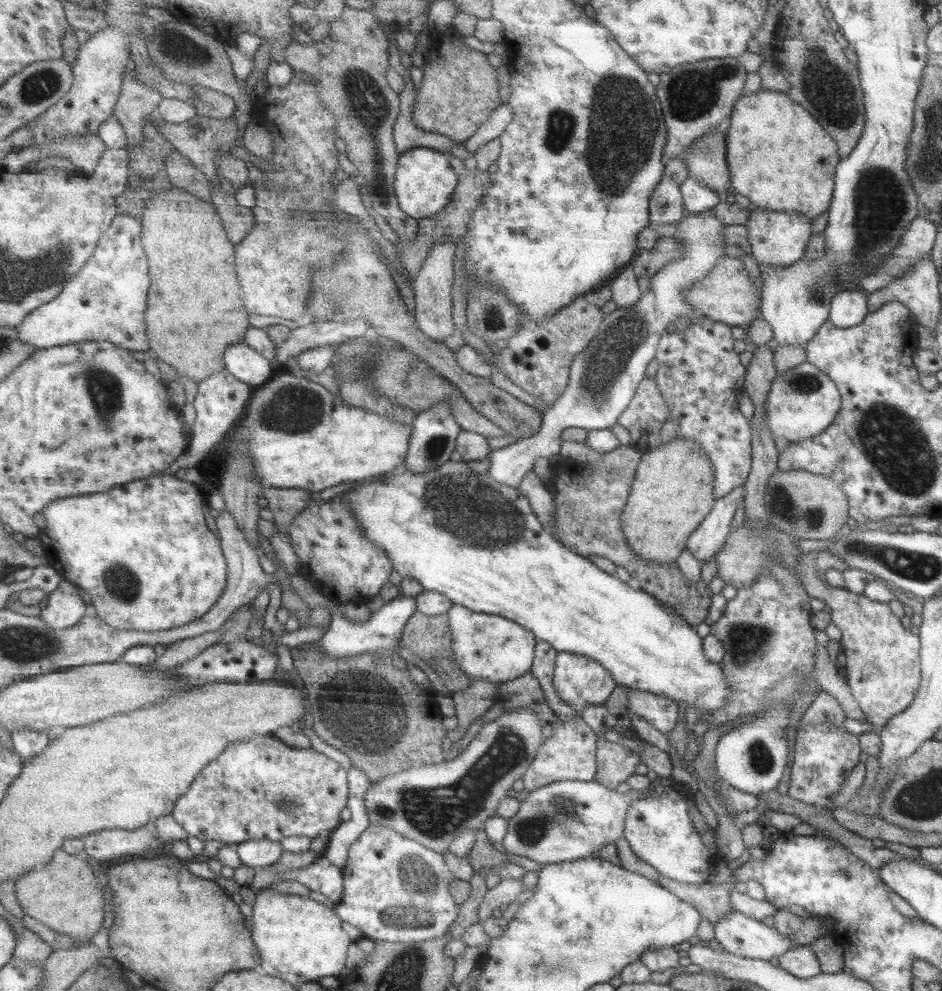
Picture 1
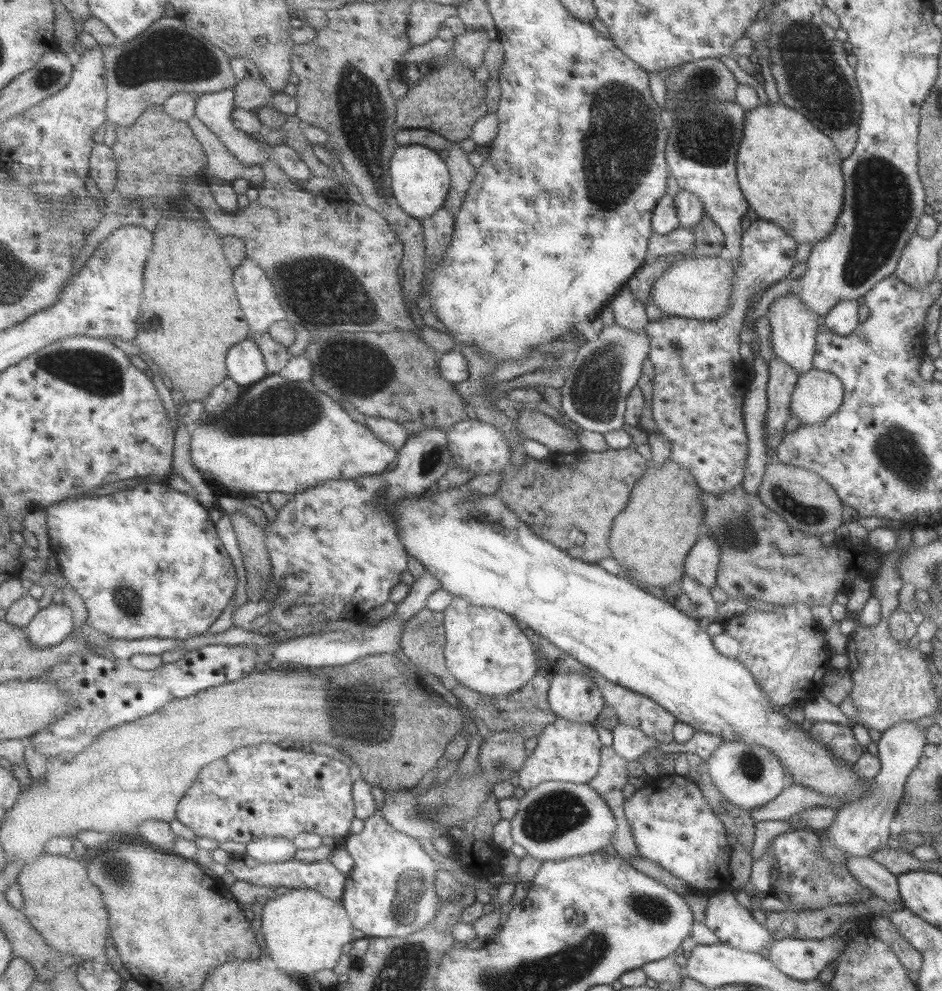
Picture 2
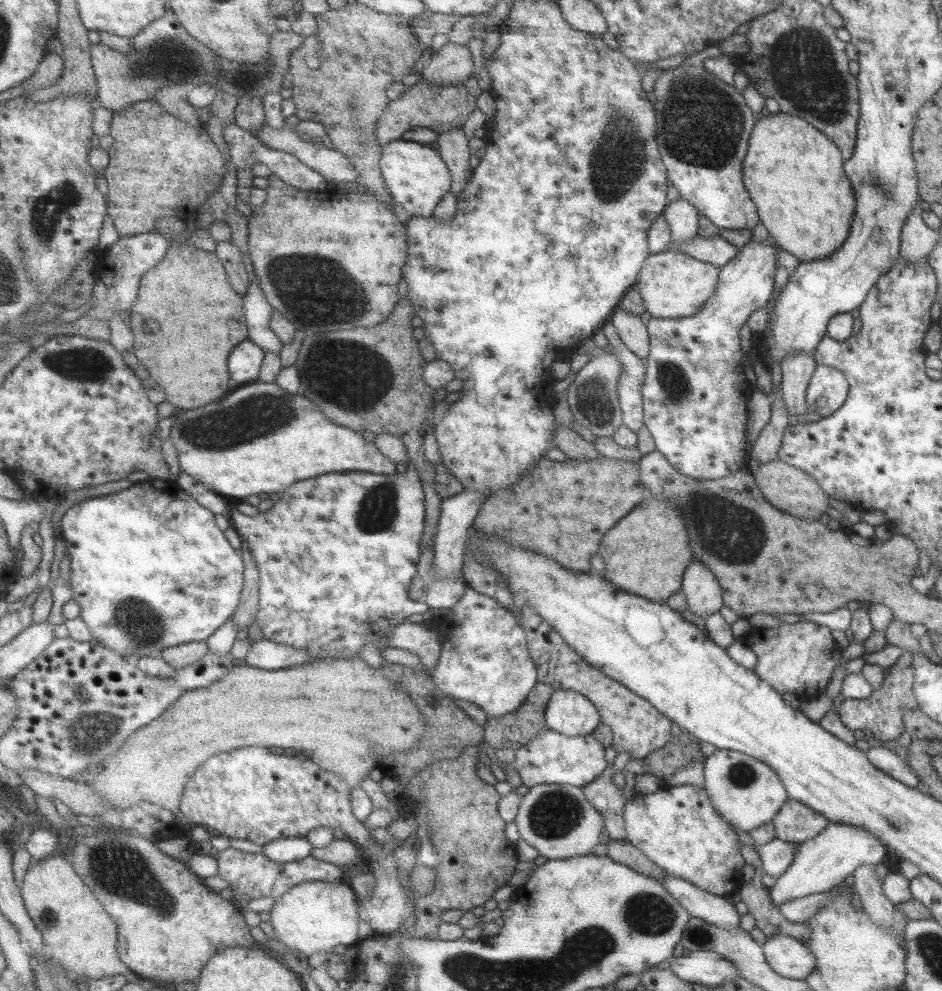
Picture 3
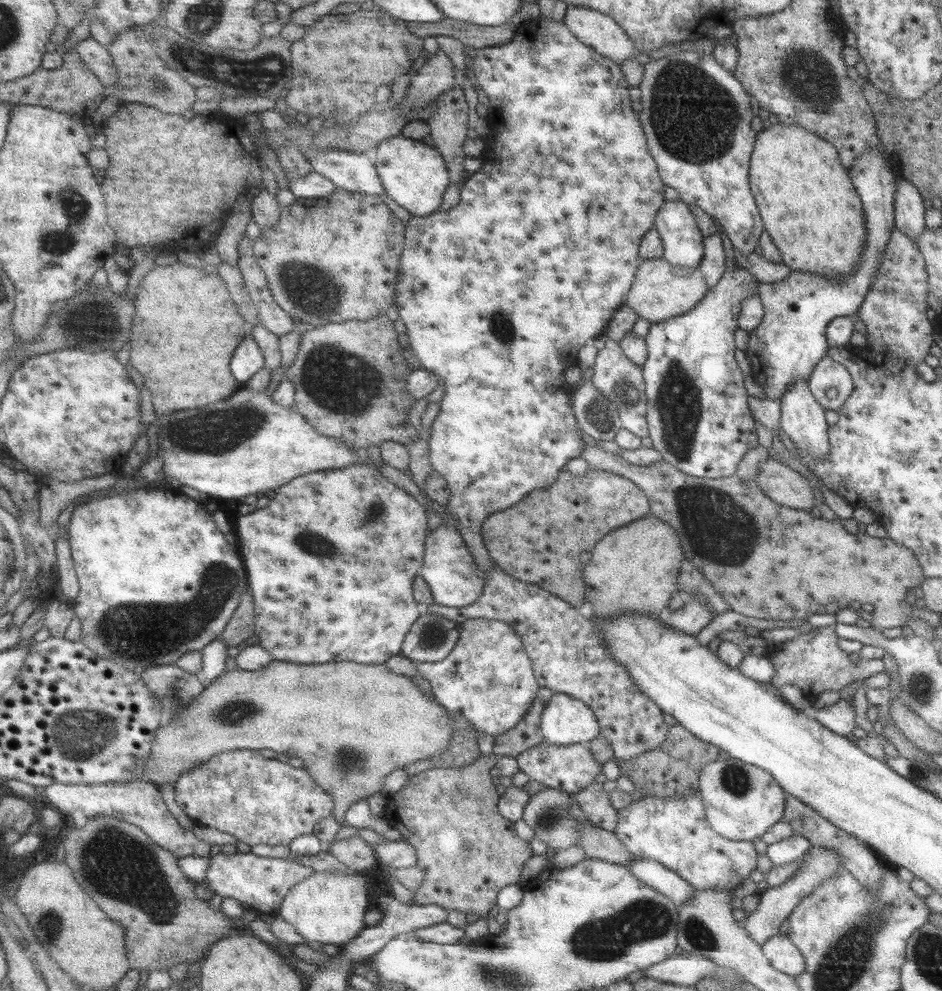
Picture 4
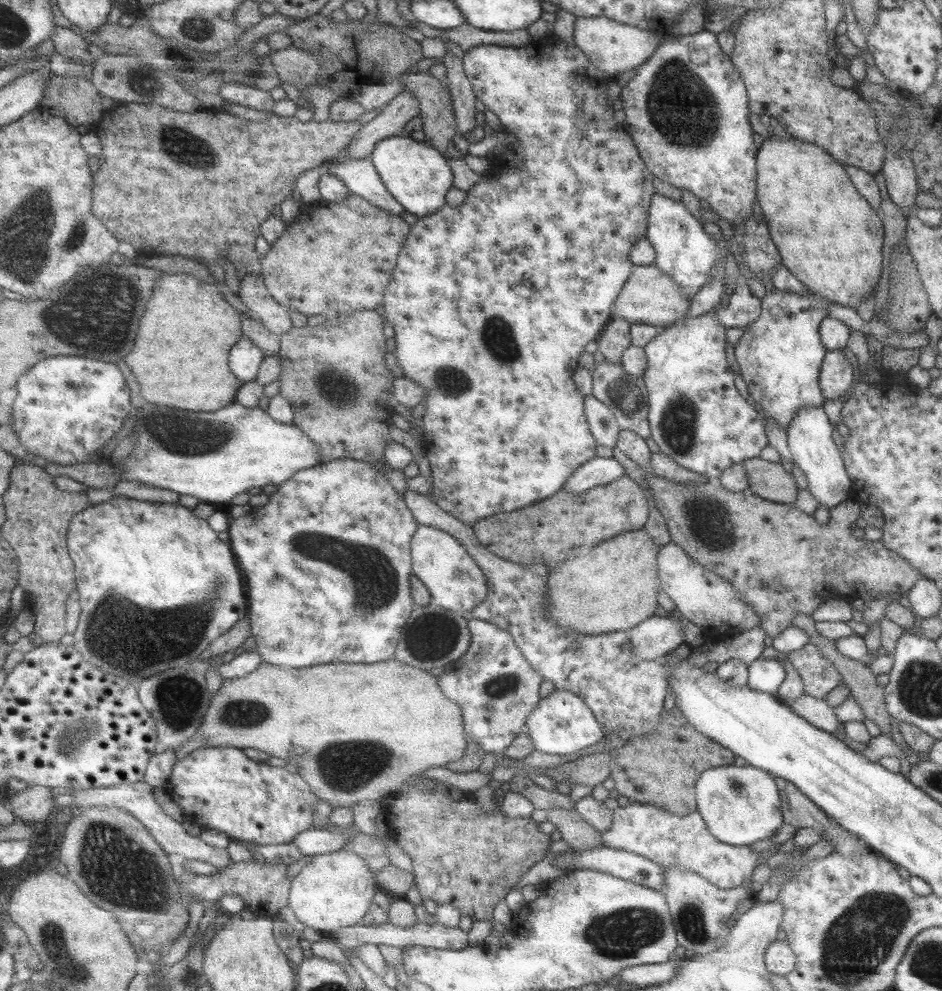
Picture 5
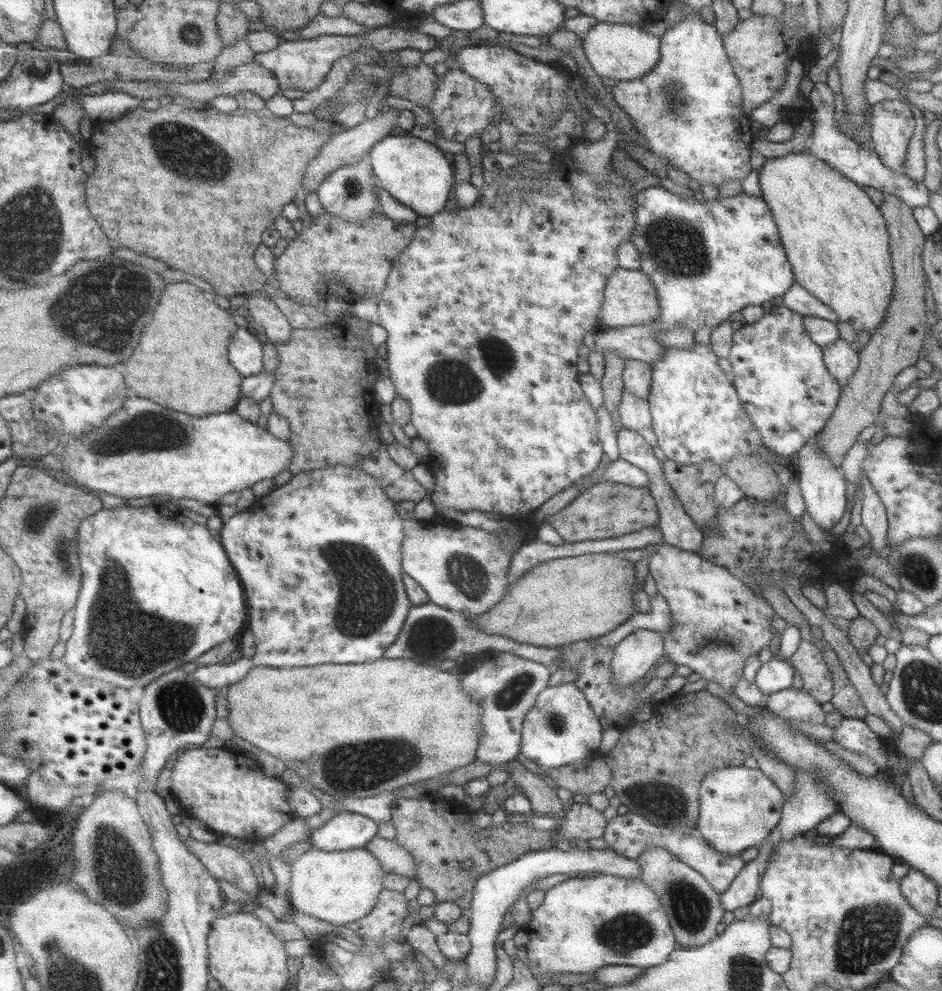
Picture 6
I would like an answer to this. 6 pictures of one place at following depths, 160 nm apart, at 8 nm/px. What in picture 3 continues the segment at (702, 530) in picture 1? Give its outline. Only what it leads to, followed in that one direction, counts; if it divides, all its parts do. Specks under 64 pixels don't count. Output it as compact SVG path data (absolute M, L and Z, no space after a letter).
M699 560L685 567L681 592L685 596L687 609L702 619L710 612L718 612L723 606L716 576Z

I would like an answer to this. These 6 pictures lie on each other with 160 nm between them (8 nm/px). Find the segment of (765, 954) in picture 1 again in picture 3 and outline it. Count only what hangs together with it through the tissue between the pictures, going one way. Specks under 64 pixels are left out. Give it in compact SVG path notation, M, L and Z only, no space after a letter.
M666 874L661 884L677 902L687 910L691 917L700 918L717 928L733 931L739 927L740 914L736 905L724 897L701 890L690 882Z

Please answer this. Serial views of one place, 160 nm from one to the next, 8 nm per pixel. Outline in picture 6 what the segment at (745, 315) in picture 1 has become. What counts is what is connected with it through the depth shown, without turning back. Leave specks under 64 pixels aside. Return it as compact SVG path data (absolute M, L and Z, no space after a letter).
M617 267L606 282L604 302L600 319L605 328L624 328L639 324L653 324L660 317L660 306L654 284L639 269L627 270Z

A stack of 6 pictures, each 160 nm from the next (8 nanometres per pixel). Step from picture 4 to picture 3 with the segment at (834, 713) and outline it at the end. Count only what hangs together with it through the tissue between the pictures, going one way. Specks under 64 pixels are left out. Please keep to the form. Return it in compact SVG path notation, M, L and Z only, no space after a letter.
M911 665L902 669L896 667L890 669L889 667L884 670L879 687L872 688L871 694L867 698L861 700L843 699L835 712L847 730L868 730L871 732L872 738L882 742L897 740L904 732L902 716L906 710L918 710L918 704L912 691L913 681L914 672Z

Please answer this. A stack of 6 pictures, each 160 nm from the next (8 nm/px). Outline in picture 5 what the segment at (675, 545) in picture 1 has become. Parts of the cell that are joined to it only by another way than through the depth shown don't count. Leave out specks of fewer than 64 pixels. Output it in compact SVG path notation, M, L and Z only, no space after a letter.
M631 530L598 542L584 556L550 571L548 617L566 629L586 635L628 632L658 609L657 553L661 546L645 530Z

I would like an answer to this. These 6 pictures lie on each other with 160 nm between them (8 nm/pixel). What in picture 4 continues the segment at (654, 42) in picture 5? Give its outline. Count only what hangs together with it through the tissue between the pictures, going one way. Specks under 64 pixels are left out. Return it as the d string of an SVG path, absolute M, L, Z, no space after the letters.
M567 6L562 22L581 43L613 62L620 64L629 56L636 56L625 30L608 15L583 6Z

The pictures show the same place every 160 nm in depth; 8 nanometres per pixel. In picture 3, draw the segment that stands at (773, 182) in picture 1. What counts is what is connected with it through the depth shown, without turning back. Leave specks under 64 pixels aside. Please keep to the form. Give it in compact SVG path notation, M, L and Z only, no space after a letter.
M769 114L754 122L749 144L742 160L742 183L756 206L758 220L774 244L793 254L798 262L817 260L841 248L854 215L851 183L843 170L840 150L825 134L805 120L791 114Z

